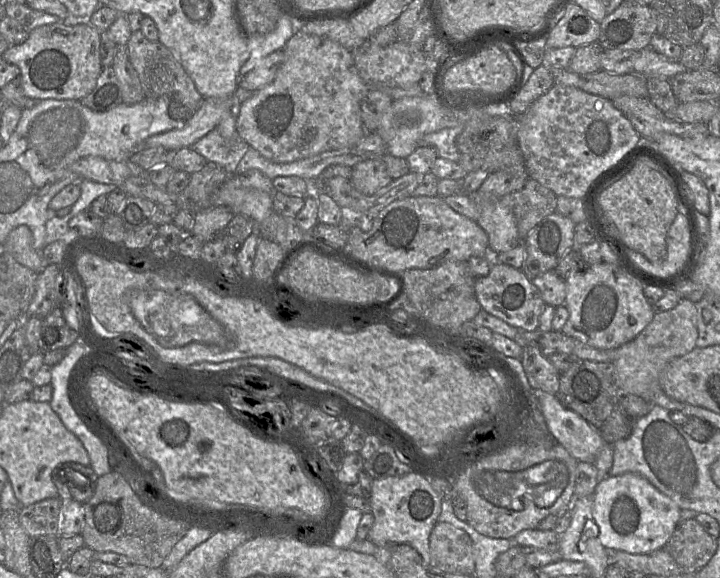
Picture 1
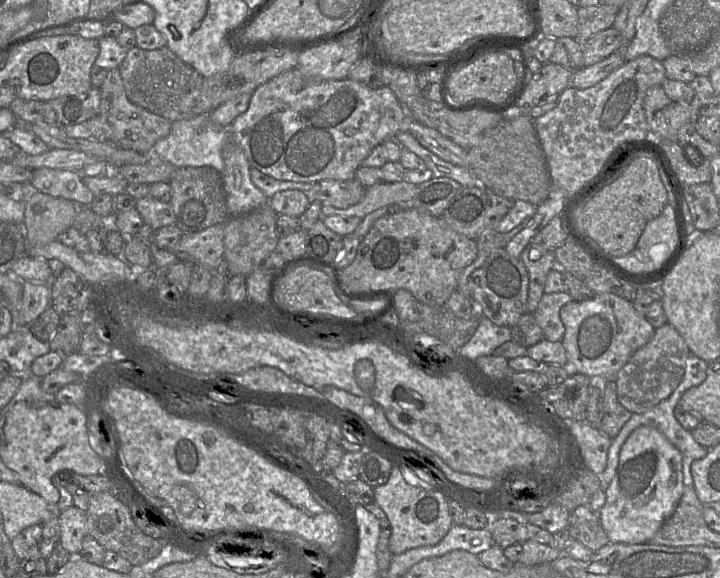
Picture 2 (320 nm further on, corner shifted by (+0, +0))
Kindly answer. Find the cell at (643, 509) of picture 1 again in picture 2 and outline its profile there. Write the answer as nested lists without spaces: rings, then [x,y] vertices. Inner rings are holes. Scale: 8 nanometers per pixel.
[[[636,428],[620,449],[616,473],[605,490],[606,502],[598,512],[609,543],[649,542],[675,511],[683,489],[681,452],[656,428]]]

